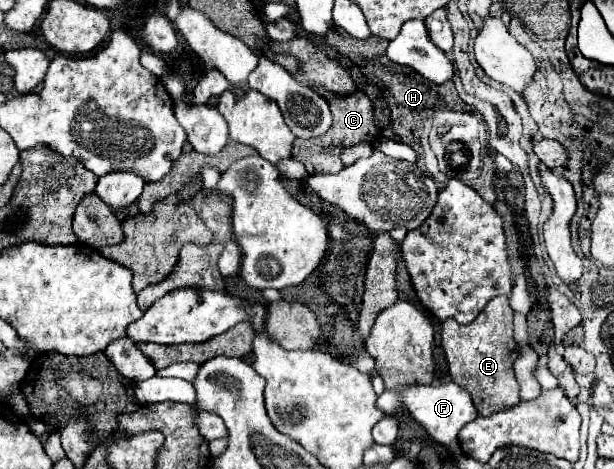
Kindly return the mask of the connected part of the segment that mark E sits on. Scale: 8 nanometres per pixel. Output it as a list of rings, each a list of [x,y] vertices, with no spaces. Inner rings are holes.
[[[499,295],[489,301],[479,317],[469,325],[459,325],[453,319],[445,319],[441,323],[441,345],[447,357],[449,377],[473,397],[473,405],[483,417],[519,403],[519,385],[513,371],[513,363],[519,353],[517,343],[513,341],[511,321],[513,309],[509,307],[507,297]]]

